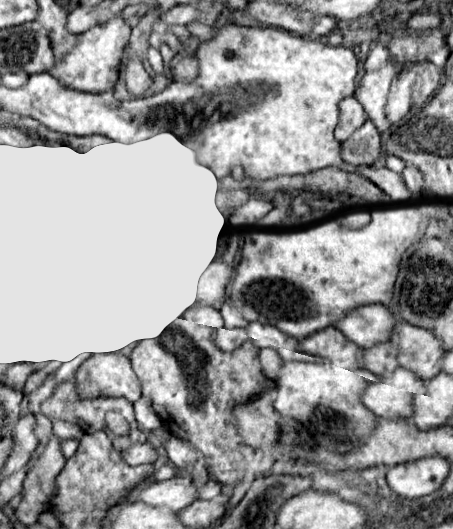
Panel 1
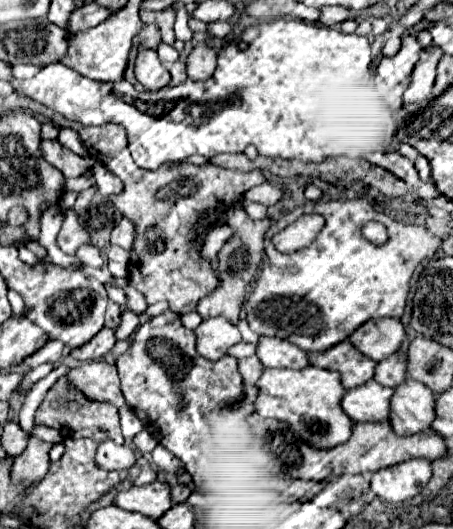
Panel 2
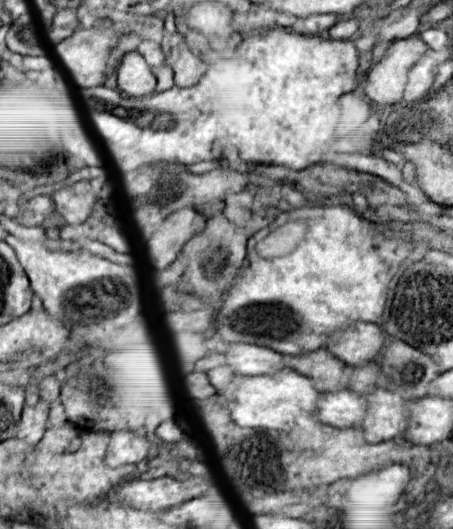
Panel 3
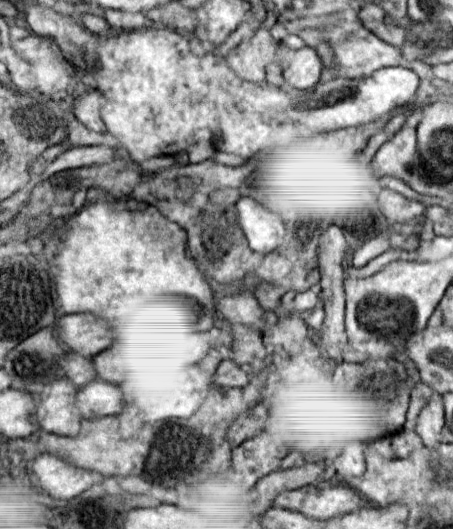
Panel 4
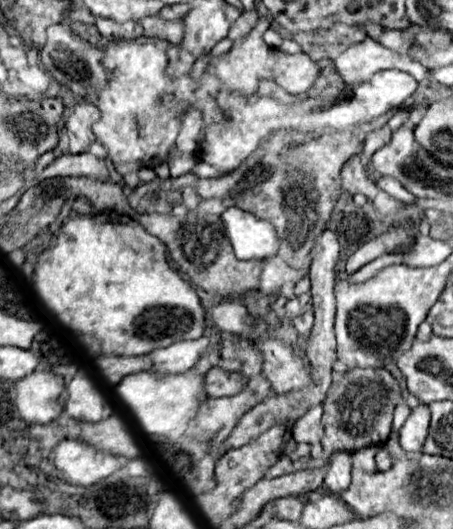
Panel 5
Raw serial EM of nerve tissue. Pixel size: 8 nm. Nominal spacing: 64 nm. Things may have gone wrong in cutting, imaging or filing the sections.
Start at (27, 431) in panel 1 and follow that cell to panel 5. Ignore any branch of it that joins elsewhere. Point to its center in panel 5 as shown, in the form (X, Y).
(411, 434)

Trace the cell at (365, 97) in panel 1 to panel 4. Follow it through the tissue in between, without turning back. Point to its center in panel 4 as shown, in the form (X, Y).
(49, 76)

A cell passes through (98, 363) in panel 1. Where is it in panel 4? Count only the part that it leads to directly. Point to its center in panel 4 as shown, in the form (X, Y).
(343, 373)

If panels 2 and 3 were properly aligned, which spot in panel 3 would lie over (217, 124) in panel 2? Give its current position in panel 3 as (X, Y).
(200, 131)

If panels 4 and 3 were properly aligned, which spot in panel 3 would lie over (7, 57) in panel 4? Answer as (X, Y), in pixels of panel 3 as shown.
(438, 60)

